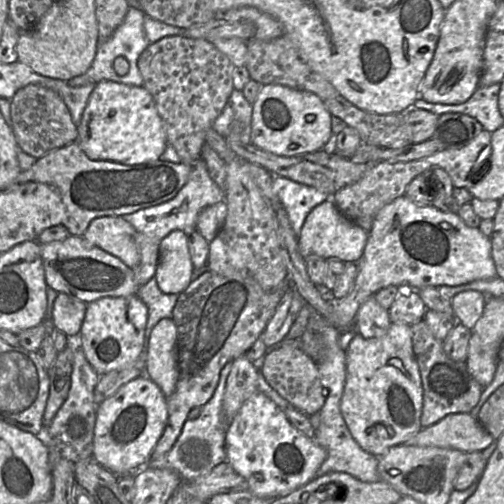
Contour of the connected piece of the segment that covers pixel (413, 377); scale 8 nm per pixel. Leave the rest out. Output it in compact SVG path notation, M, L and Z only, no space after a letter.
M391 323L387 333L379 338L366 339L355 332L345 353L346 380L340 400L341 415L359 446L380 457L388 448L406 443L422 429L420 417L423 389L419 367L412 349L410 325Z

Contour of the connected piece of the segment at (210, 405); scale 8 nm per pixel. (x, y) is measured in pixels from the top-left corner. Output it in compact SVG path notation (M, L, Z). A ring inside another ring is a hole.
M233 361L228 362L220 372L219 382L211 399L202 406L196 419L187 419L173 447L161 457L150 460L148 466L156 469L172 469L183 481L194 481L207 475L215 466L226 462L225 437L227 428L223 421L222 402L226 390L227 378Z

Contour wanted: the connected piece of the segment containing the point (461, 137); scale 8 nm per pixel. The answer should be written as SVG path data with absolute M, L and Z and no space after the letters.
M445 113L439 116L437 129L431 138L440 150L459 149L478 136L484 127L466 114Z

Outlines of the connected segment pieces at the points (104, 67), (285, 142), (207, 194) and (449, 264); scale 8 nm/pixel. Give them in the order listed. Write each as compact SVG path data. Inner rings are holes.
M130 1L123 22L107 41L98 46L96 55L89 69L84 74L66 81L68 85L71 87L80 87L91 83L97 84L102 80L108 80L126 85L143 86L143 77L138 68L138 59L142 52L150 45L144 30L144 17L145 14L138 7L137 1ZM118 57L126 59L129 64L128 72L123 76L119 76L113 69L113 62Z
M280 84L261 85L252 105L251 144L276 155L293 157L323 150L333 142L332 117L319 97Z
M198 159L192 164L187 183L180 189L177 195L164 203L151 206L122 216L136 231L155 236L163 240L170 232L181 230L185 234L196 230L199 213L206 207L224 201L225 193L210 177L206 163Z
M406 195L379 211L356 266L349 293L330 301L334 305L330 321L338 329L352 328L361 304L381 288L409 286L416 291L426 286L459 286L497 275L491 255L491 239L479 227L468 227L457 212L444 212L432 204L421 206Z

